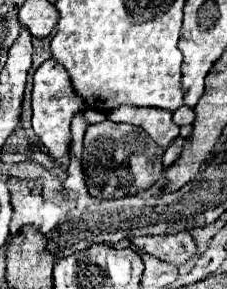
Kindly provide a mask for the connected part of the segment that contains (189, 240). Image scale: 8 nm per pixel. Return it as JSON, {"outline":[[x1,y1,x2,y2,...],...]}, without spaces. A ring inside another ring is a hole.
{"outline":[[167,233,167,235,155,235,155,237,149,237,149,235,141,235,141,237,133,237,131,243,161,259,161,261,167,261,167,263,173,263,173,265,181,265,185,263,189,257,193,257,197,253,195,249,195,243,193,243,193,237,189,233]]}

